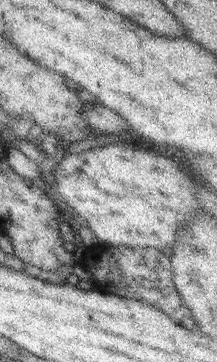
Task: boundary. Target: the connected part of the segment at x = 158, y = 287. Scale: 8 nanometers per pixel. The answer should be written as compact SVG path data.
M96 244L86 248L80 261L76 262L92 276L94 289L105 294L114 294L126 299L136 299L156 307L174 319L178 325L192 329L196 323L190 309L184 305L173 284L169 257L155 248L128 248Z

